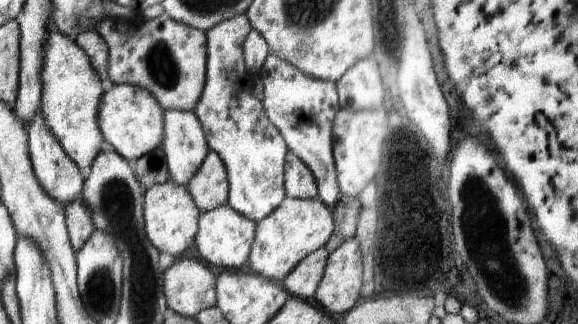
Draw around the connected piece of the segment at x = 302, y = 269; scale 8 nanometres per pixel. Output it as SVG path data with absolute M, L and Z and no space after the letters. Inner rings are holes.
M320 247L302 259L297 267L283 279L282 287L285 291L305 301L313 297L323 279L329 254L325 247Z

